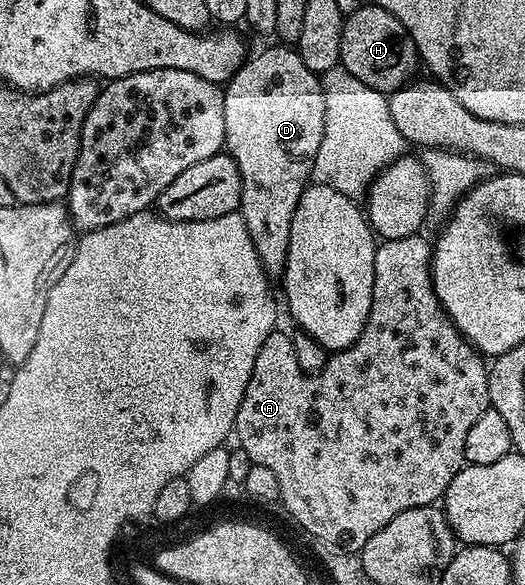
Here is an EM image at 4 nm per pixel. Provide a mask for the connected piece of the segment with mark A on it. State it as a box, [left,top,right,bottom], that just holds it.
[233,234,491,554]

